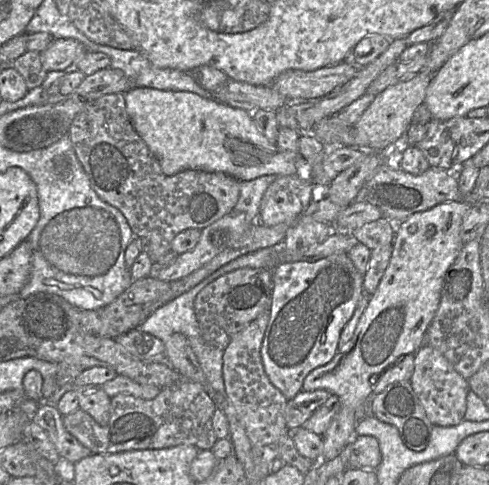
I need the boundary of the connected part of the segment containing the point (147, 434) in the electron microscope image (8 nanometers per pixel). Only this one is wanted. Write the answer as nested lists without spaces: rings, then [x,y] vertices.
[[[190,380],[164,387],[159,394],[150,400],[129,394],[118,394],[111,398],[110,419],[107,425],[98,424],[91,415],[82,409],[63,416],[66,430],[92,454],[119,453],[130,450],[162,449],[182,444],[193,445],[199,450],[210,450],[217,441],[212,427],[212,417],[217,408],[215,401],[206,392],[203,385]]]

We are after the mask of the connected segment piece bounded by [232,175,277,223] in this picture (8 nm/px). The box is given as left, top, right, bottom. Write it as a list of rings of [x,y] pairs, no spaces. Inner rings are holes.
[[[263,175],[250,181],[240,181],[239,199],[232,212],[243,213],[249,223],[259,221],[262,197],[276,178],[275,175]]]

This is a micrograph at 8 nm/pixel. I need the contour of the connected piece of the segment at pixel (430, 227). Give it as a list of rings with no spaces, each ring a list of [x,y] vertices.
[[[449,201],[444,202],[441,204],[438,204],[429,210],[421,211],[412,214],[410,217],[402,221],[401,223],[397,223],[396,228],[396,235],[393,242],[393,251],[392,255],[389,261],[389,264],[378,284],[378,287],[376,291],[370,295],[370,299],[368,302],[368,305],[363,312],[362,316],[359,319],[358,325],[355,329],[354,335],[352,339],[339,351],[336,353],[336,355],[332,358],[330,362],[323,366],[319,366],[315,369],[313,369],[304,379],[302,390],[303,391],[314,391],[318,389],[325,389],[331,392],[332,395],[335,395],[339,398],[340,401],[340,409],[337,412],[337,414],[332,419],[329,427],[327,428],[326,432],[322,436],[323,439],[323,454],[321,460],[330,461],[334,458],[336,458],[342,449],[350,442],[350,440],[353,438],[355,434],[355,427],[356,427],[356,419],[355,419],[355,411],[357,407],[367,398],[371,397],[373,395],[373,388],[374,388],[374,380],[376,377],[378,377],[380,374],[384,373],[389,367],[393,366],[399,359],[401,359],[403,356],[408,355],[410,353],[416,353],[417,350],[422,345],[428,345],[426,344],[426,331],[438,309],[440,299],[441,299],[441,291],[444,283],[444,277],[450,266],[453,264],[457,256],[459,255],[464,243],[461,239],[460,231],[461,231],[461,225],[463,221],[463,217],[467,213],[467,211],[470,209],[472,205],[469,204],[467,201]]]

